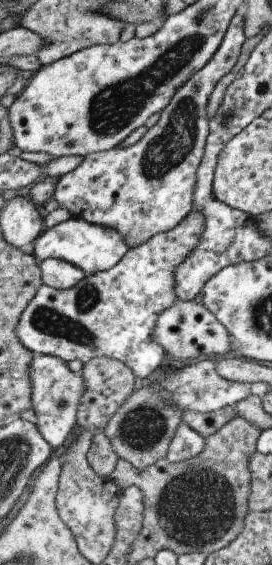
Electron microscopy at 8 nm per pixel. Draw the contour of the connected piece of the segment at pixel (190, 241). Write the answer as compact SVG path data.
M188 212L186 218L180 224L176 224L176 228L150 236L144 244L128 250L116 266L96 274L85 275L72 288L58 290L42 284L20 316L16 324L16 336L32 352L58 356L64 362L80 360L86 363L94 357L113 358L127 364L136 378L147 378L159 368L164 357L168 355L156 340L152 340L152 330L156 326L158 316L178 302L176 268L180 268L180 264L184 264L184 260L192 254L202 232L204 216L200 212Z

